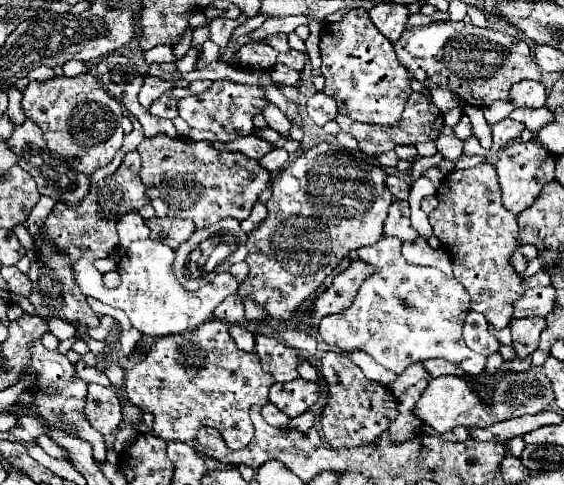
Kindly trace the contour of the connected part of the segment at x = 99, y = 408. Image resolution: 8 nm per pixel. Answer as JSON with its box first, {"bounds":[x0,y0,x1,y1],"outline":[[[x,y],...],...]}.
{"bounds":[84,384,122,436],"outline":[[[88,384],[88,398],[84,410],[90,426],[94,426],[102,436],[112,436],[118,432],[122,412],[118,394],[112,388],[100,384]]]}

